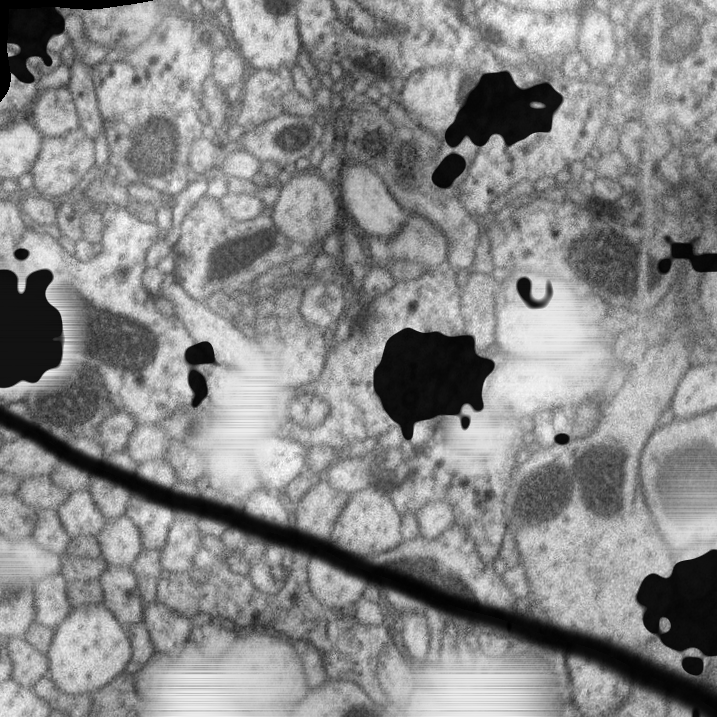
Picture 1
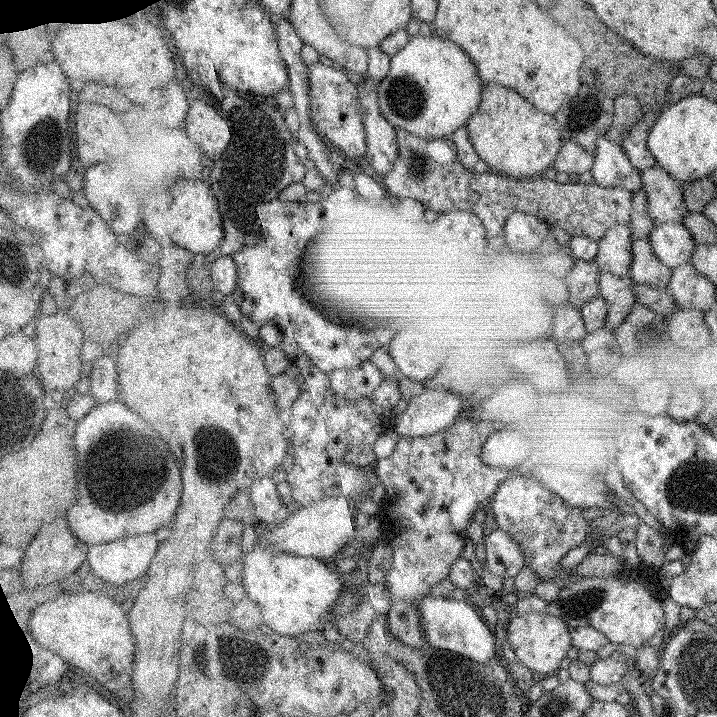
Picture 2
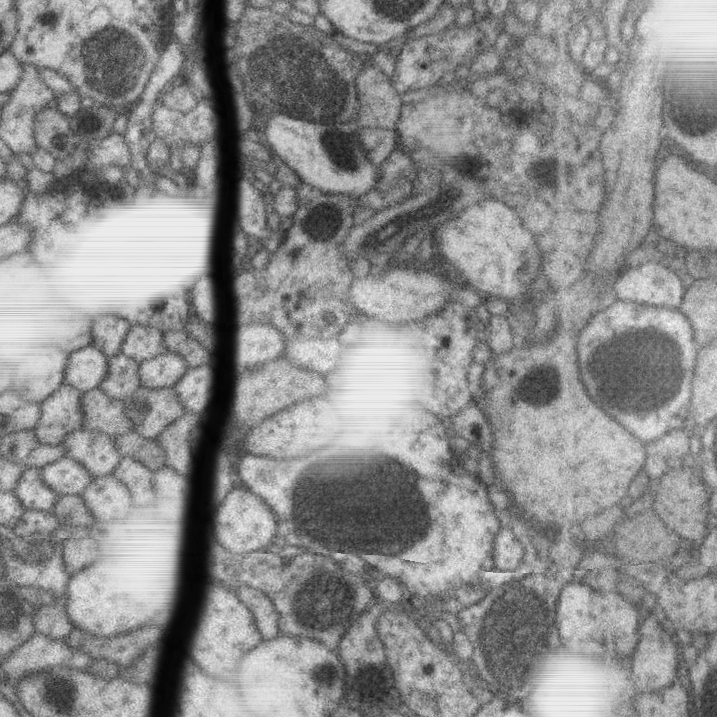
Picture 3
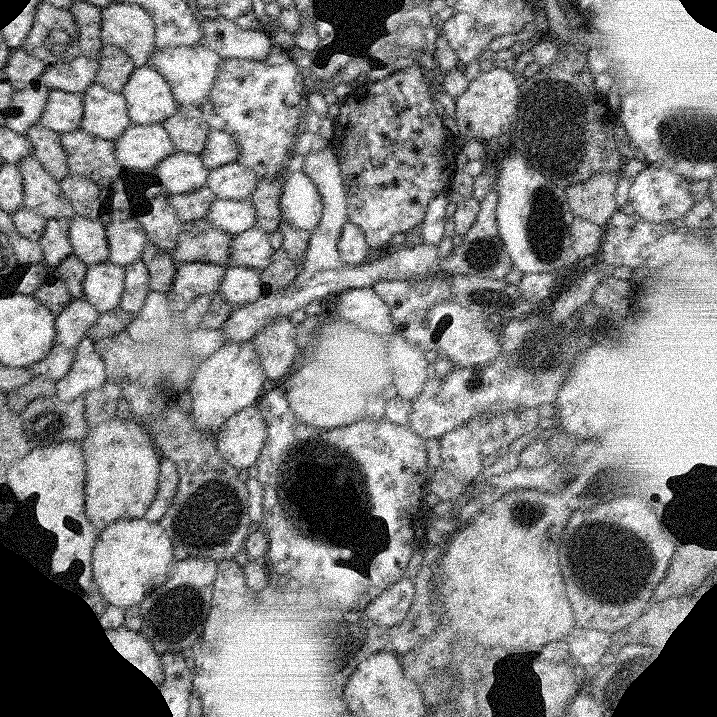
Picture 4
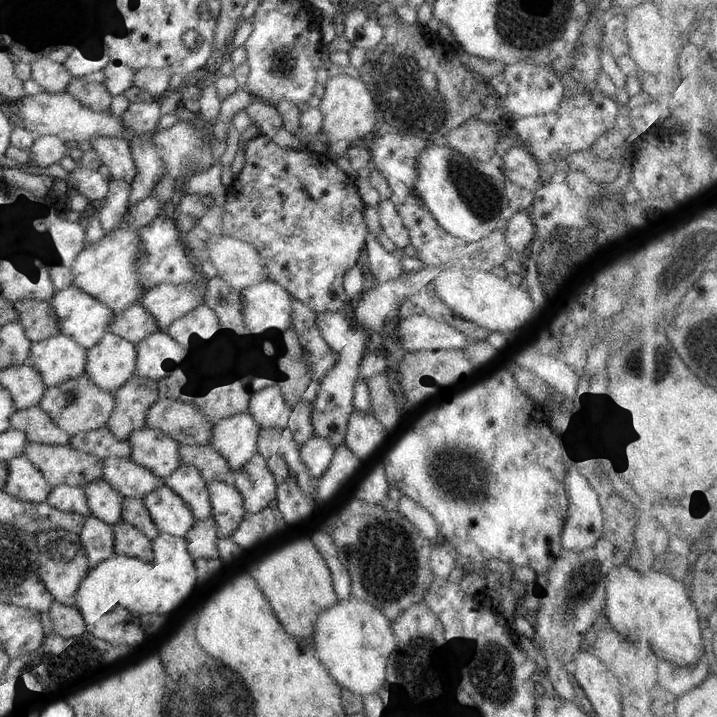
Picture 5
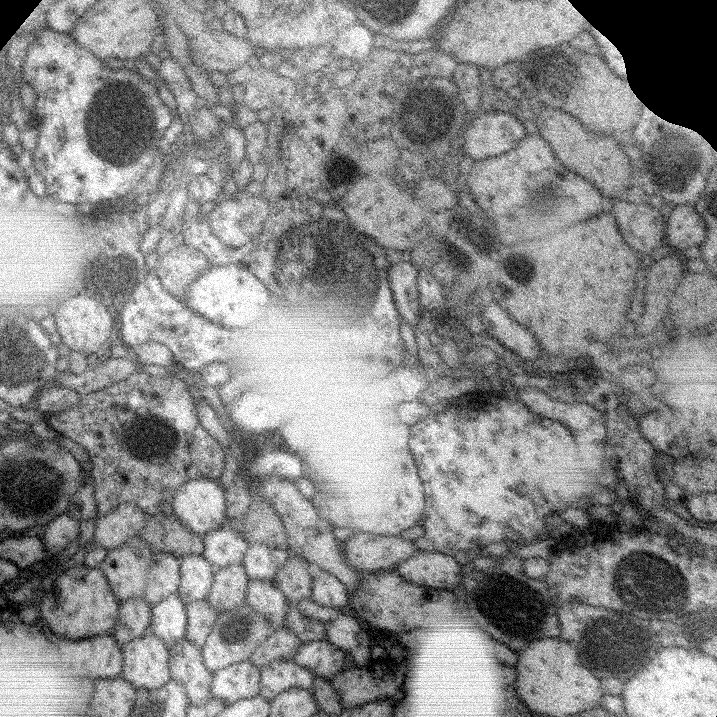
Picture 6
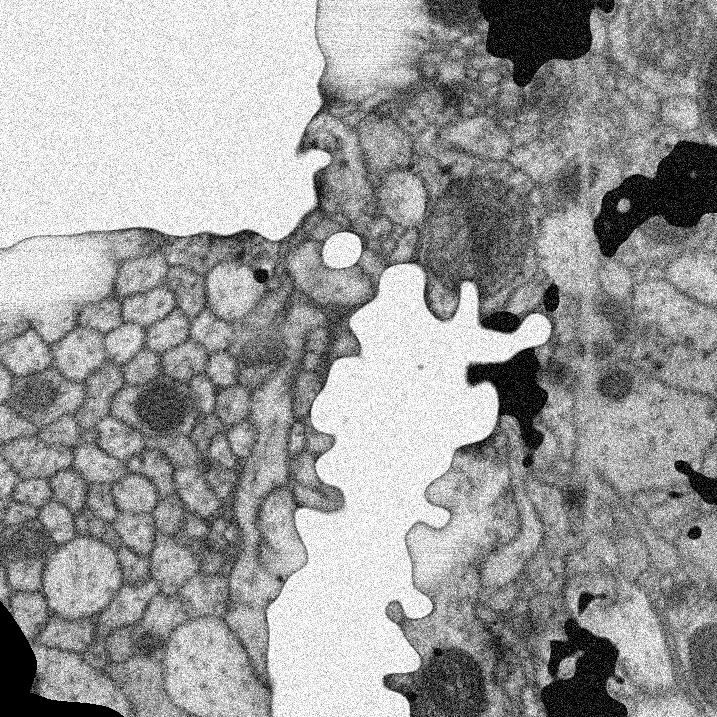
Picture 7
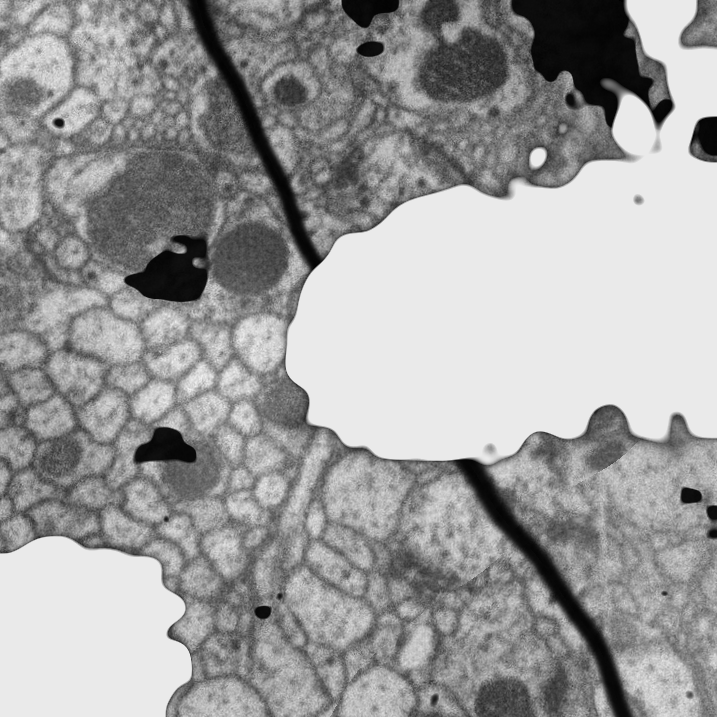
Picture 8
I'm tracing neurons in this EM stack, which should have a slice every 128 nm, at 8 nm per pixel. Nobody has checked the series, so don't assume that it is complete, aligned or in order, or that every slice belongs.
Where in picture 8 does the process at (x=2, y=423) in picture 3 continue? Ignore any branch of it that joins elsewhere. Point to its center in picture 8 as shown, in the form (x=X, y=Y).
(x=66, y=462)

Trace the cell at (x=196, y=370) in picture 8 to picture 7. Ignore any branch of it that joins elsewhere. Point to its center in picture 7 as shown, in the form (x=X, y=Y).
(x=174, y=331)

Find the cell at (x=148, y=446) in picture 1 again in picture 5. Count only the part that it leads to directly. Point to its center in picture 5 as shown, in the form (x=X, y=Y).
(x=200, y=327)

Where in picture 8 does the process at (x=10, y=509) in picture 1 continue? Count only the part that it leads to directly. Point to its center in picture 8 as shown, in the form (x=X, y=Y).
(x=56, y=523)

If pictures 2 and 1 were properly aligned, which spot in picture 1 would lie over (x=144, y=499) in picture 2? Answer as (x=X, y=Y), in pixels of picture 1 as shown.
(x=683, y=445)

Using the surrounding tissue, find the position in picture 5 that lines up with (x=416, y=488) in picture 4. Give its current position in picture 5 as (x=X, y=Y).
(x=527, y=409)

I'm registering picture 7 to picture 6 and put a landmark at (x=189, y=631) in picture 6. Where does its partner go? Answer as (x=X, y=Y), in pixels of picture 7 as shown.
(x=117, y=371)

